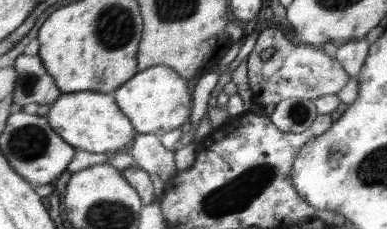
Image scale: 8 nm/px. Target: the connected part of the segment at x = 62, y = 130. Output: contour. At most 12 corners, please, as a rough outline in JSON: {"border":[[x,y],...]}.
{"border":[[102,91],[62,93],[45,118],[77,150],[120,152],[137,133]]}

